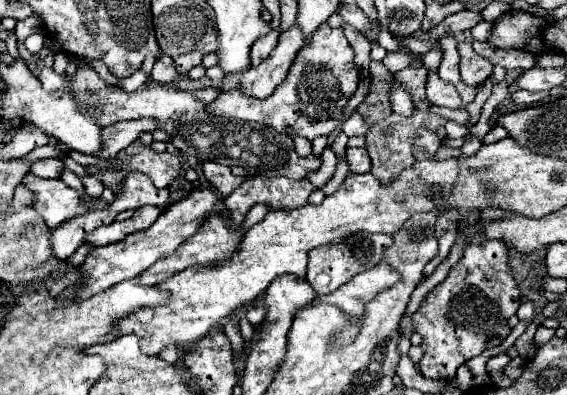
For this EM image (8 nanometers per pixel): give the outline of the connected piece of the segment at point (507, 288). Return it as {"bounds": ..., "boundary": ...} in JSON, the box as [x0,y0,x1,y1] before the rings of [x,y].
{"bounds":[413,240,521,378],"boundary":[[[475,240],[449,276],[425,298],[413,314],[413,330],[423,336],[423,358],[419,370],[425,378],[453,378],[457,368],[481,352],[499,346],[511,332],[507,320],[519,308],[521,292],[511,276],[509,254],[501,242]]]}

